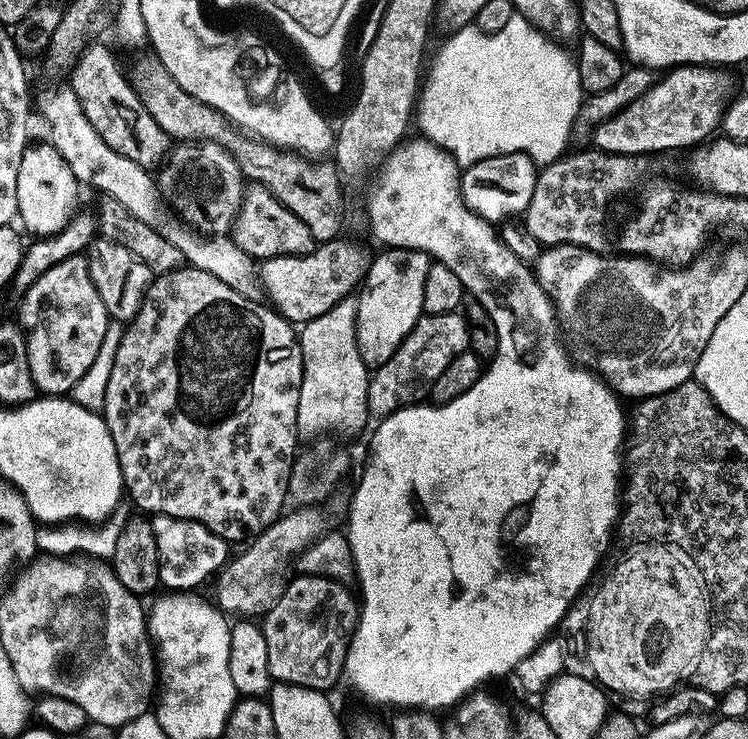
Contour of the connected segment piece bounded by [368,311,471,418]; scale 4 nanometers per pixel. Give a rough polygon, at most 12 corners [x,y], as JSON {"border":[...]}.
{"border":[[459,311],[421,315],[371,373],[368,412],[425,399],[471,345]]}

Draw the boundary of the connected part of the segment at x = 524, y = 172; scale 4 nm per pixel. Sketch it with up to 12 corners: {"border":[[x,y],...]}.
{"border":[[482,158],[458,180],[464,205],[508,222],[530,206],[537,164]]}

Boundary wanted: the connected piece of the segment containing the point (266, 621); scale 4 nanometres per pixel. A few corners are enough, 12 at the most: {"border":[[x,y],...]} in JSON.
{"border":[[297,575],[262,616],[270,674],[328,690],[358,604]]}

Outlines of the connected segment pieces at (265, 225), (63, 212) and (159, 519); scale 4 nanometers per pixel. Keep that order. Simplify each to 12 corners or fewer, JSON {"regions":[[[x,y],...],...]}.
{"regions":[[[258,183],[230,238],[256,262],[318,247],[310,226]],[[52,143],[18,166],[18,220],[47,238],[78,211],[82,188]],[[151,521],[165,589],[196,590],[229,559],[198,522]]]}

